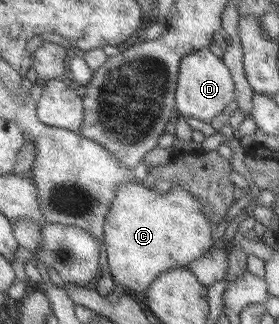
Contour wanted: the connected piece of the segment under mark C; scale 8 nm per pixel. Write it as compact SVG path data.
M123 183L116 192L116 199L106 216L104 226L104 264L112 278L129 290L145 293L151 284L159 278L160 274L175 268L188 269L189 263L200 259L213 246L219 242L213 241L215 223L209 220L208 213L204 211L201 201L183 187L176 187L167 194L154 191L147 183Z

